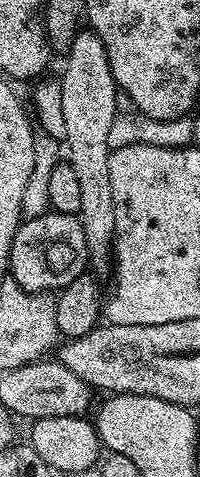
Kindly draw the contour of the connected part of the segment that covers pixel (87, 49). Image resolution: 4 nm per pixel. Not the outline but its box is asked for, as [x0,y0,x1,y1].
[59,31,121,274]

